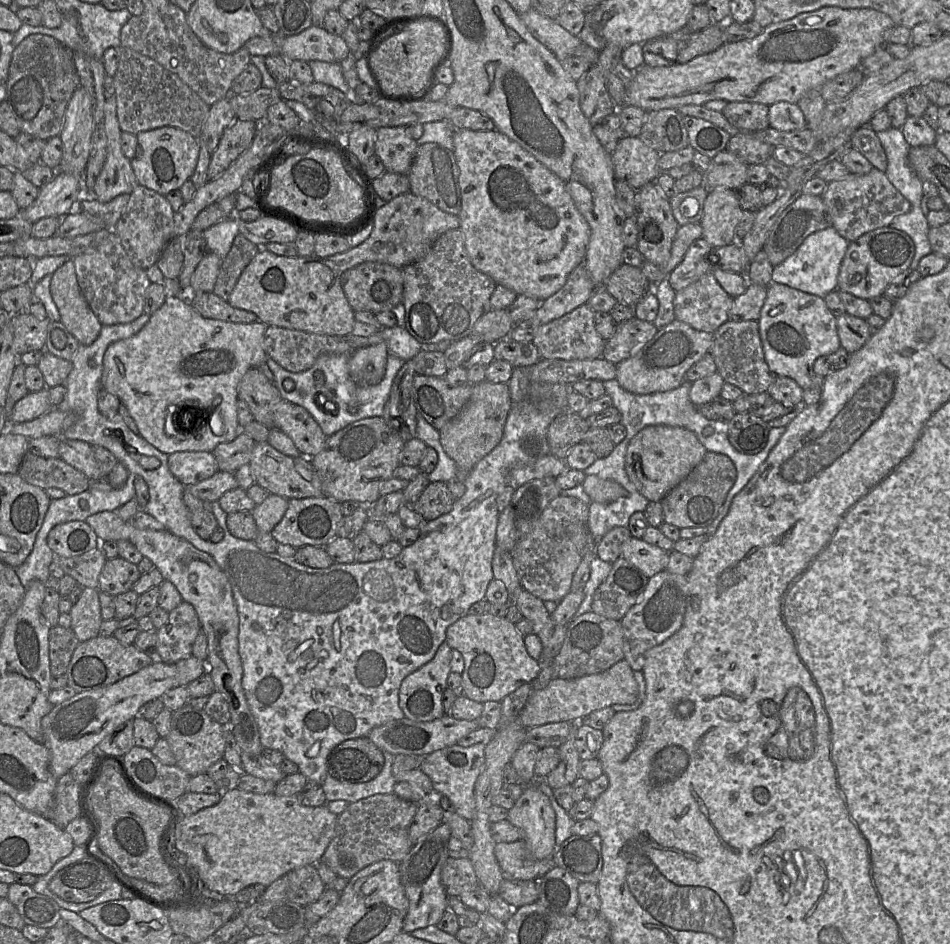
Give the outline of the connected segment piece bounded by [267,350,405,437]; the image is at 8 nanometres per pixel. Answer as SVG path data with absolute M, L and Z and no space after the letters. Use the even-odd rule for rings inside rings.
M388 350L386 372L382 381L374 386L358 386L351 379L348 371L350 356L323 354L317 358L310 369L300 373L284 369L272 358L267 360L268 367L275 376L274 385L279 390L282 399L304 407L320 425L327 437L355 421L382 416L394 379L405 363L405 361ZM285 379L294 381L295 388L292 391L285 390L283 386ZM354 406L358 407L358 411L353 413L351 408Z

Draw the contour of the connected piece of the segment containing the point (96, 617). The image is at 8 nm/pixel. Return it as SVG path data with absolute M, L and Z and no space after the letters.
M85 587L78 601L70 610L71 629L80 642L99 636L103 623L99 590Z

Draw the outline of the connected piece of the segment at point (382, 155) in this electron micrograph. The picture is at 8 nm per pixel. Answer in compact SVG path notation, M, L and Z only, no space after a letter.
M402 126L376 129L375 155L385 166L386 172L406 174L417 151L417 141Z

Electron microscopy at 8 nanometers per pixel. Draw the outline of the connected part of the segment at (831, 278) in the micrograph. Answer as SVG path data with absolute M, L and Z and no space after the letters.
M832 226L810 234L794 254L773 268L772 282L825 298L828 293L838 289L838 275L849 243L850 241L841 236Z

